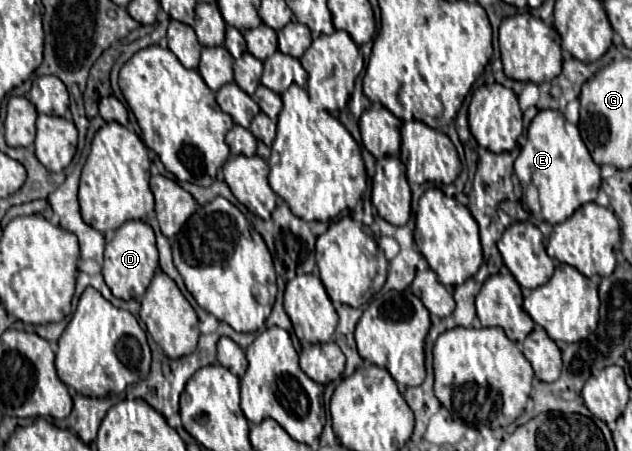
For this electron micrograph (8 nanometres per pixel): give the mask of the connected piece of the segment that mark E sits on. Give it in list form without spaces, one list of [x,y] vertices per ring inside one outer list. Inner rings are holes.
[[[543,109],[535,115],[527,129],[527,141],[515,161],[515,175],[519,177],[523,191],[527,191],[529,185],[537,187],[543,221],[557,225],[581,205],[595,201],[601,185],[599,173],[601,169],[593,163],[583,145],[577,125],[565,121],[565,117],[555,109]]]

